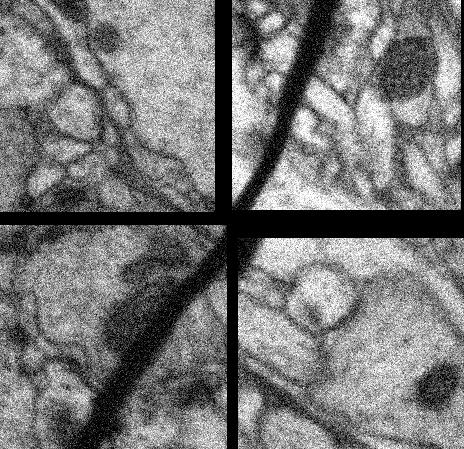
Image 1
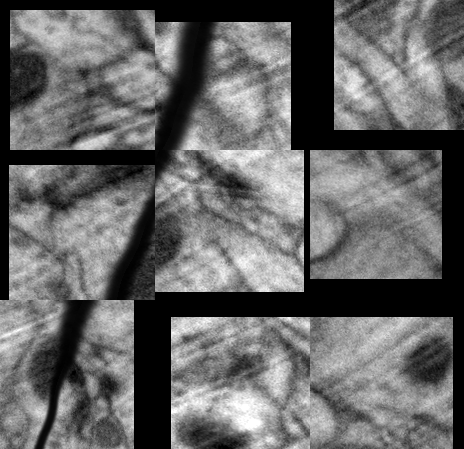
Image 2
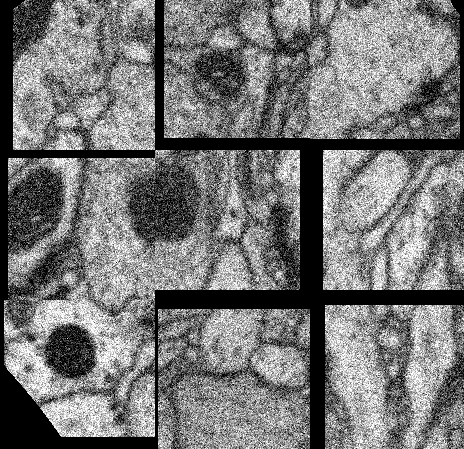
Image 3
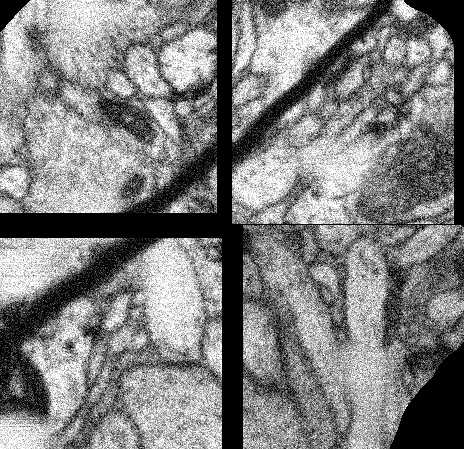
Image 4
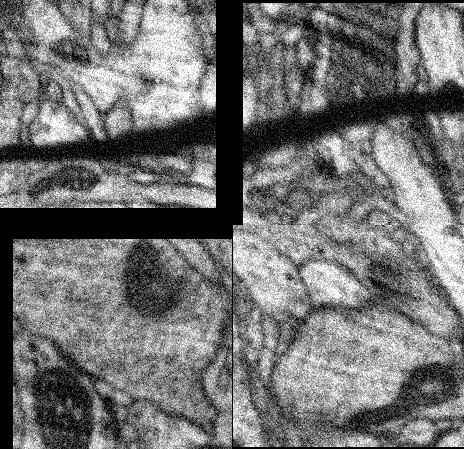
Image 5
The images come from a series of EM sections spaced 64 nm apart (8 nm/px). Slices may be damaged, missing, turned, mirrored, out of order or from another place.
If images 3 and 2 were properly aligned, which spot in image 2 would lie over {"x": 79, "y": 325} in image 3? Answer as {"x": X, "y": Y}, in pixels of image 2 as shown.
{"x": 187, "y": 410}

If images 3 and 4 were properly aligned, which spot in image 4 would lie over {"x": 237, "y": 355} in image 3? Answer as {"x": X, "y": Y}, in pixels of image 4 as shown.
{"x": 187, "y": 344}

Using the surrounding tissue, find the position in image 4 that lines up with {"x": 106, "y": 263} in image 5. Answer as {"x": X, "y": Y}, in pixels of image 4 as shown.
{"x": 108, "y": 183}

